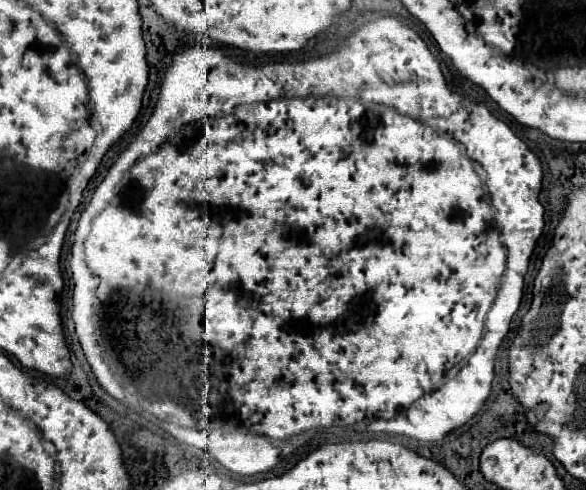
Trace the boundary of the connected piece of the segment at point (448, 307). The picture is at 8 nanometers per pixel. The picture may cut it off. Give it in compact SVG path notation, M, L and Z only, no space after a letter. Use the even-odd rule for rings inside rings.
M380 16L380 18L376 18L376 20L372 20L372 22L366 22L366 24L362 24L362 26L358 26L358 28L356 28L356 30L354 30L354 32L352 32L352 36L350 36L350 38L346 38L346 40L344 40L344 42L340 42L340 44L338 44L338 46L336 46L336 48L334 48L334 50L332 50L332 52L330 52L330 54L326 54L326 56L322 56L322 58L314 58L314 60L306 60L306 62L296 62L296 64L286 64L286 62L274 62L274 64L268 64L268 66L266 66L266 68L256 68L256 72L250 72L250 68L256 68L256 66L244 66L244 64L240 64L240 62L234 62L234 60L232 60L232 58L228 58L228 56L224 56L224 54L222 54L222 52L220 52L220 50L216 50L216 48L208 48L208 46L190 46L190 48L182 48L182 50L180 50L180 52L178 52L178 54L176 54L176 56L174 56L174 60L172 60L172 64L170 64L170 66L168 66L168 68L166 68L166 74L164 74L164 80L162 80L162 86L160 86L160 98L158 98L158 104L156 104L156 108L154 108L154 112L152 112L152 116L150 116L150 120L148 120L148 124L146 124L146 126L144 126L144 128L142 128L142 132L140 132L140 134L138 134L138 136L136 136L136 140L134 140L134 142L132 142L132 144L130 144L130 146L128 146L128 148L126 148L126 150L124 150L124 152L122 152L122 154L120 154L120 156L118 156L118 160L116 160L116 162L114 162L114 164L112 164L112 168L110 168L110 170L108 170L108 174L106 174L106 178L104 178L104 180L102 180L102 182L100 182L100 186L98 186L98 188L96 188L96 190L94 190L94 196L92 196L92 200L90 200L90 204L88 204L88 208L86 208L86 210L84 210L84 212L82 212L82 216L80 216L80 222L78 222L78 230L76 230L76 236L74 236L74 244L72 244L72 254L70 254L70 270L72 270L72 280L74 280L74 292L72 292L72 302L74 302L74 304L72 304L72 320L74 320L74 326L76 326L76 338L78 338L78 342L80 342L80 348L82 348L82 352L84 352L84 356L86 356L86 360L88 360L88 364L90 364L90 368L92 368L92 372L94 372L94 376L96 376L96 380L98 380L98 384L100 384L100 386L102 386L102 388L104 388L104 390L106 390L106 392L108 392L108 394L110 394L110 396L112 396L112 398L116 398L116 400L118 400L118 402L122 402L122 404L126 404L126 406L128 406L128 404L130 404L130 402L128 402L128 396L126 396L126 390L124 390L124 388L122 388L122 386L120 386L120 384L118 384L118 382L116 382L116 380L114 380L114 372L112 372L112 370L110 370L110 368L108 368L108 364L106 364L106 362L104 362L104 360L102 360L102 356L100 356L100 346L98 346L98 318L96 318L96 310L98 310L98 306L100 306L100 300L96 300L96 276L98 276L98 278L100 278L100 288L102 288L102 292L106 292L106 294L110 294L110 292L112 292L112 290L116 290L116 288L120 288L120 286L124 286L124 290L126 290L126 288L132 288L132 290L136 290L136 292L140 292L140 294L138 294L138 296L136 296L136 292L128 292L128 296L130 296L130 298L128 298L128 296L126 296L126 292L124 292L124 294L122 294L122 292L118 292L118 294L116 294L116 296L118 296L118 298L108 298L108 300L106 300L106 302L104 302L104 314L106 314L106 324L108 324L108 328L114 328L114 334L112 334L112 336L114 336L114 338L124 338L124 354L150 354L150 386L144 386L144 384L142 384L142 386L140 386L140 390L142 390L142 388L150 388L150 390L156 390L156 386L160 386L160 390L162 390L162 394L166 394L166 396L168 396L168 398L176 398L176 400L178 400L178 402L180 402L180 406L182 406L182 408L184 408L184 410L188 410L188 412L190 412L190 414L192 414L192 416L194 416L194 418L196 418L196 420L200 420L200 422L206 422L206 424L208 424L208 422L210 422L210 406L208 406L208 398L210 398L210 384L212 384L212 424L220 424L220 428L222 428L222 430L214 430L214 428L204 428L204 430L202 430L202 428L196 428L196 426L194 426L194 422L192 422L192 424L190 424L190 426L182 426L182 430L174 430L174 434L176 434L176 436L178 436L178 438L180 438L180 440L182 440L182 442L190 442L190 432L192 432L192 446L196 446L196 448L202 448L202 450L206 450L206 452L208 452L208 454L210 454L210 456L212 456L212 458L216 458L216 460L218 460L218 462L232 462L232 468L250 468L250 474L258 474L258 472L266 472L266 470L272 470L272 468L274 468L274 466L276 466L276 464L278 464L278 462L280 462L280 460L282 460L282 458L286 458L286 456L288 456L288 454L290 454L290 450L282 450L282 448L280 448L280 444L272 444L272 440L288 440L288 438L292 438L292 436L296 436L296 434L302 434L302 432L306 432L306 430L316 430L316 428L326 428L326 426L332 426L332 424L334 424L334 422L342 422L342 424L356 424L356 422L372 422L372 420L378 420L378 418L384 418L384 420L378 420L378 422L374 422L374 424L372 424L372 426L370 426L370 428L372 428L372 430L376 430L376 432L386 432L386 434L398 434L398 436L408 436L408 438L414 438L414 440L420 440L420 442L440 442L440 440L444 440L444 438L446 438L446 436L448 436L448 434L450 434L450 432L454 432L454 430L456 430L456 428L460 428L460 426L464 426L464 424L466 424L466 422L468 422L468 420L470 420L470 418L474 418L474 416L476 416L476 414L478 414L478 412L480 412L480 410L482 410L482 406L484 406L484 402L486 402L486 400L488 400L488 396L490 396L490 392L492 392L492 380L494 380L494 360L496 360L496 352L498 352L498 348L500 348L500 344L502 344L502 340L504 340L504 338L506 338L506 334L508 334L508 330L510 330L510 322L512 322L512 316L514 316L514 314L516 314L516 310L518 310L518 308L520 308L520 300L522 300L522 288L524 288L524 286L522 286L522 284L524 284L524 276L526 276L526 270L528 270L528 262L530 262L530 256L532 256L532 252L534 252L534 248L536 248L536 242L538 242L538 238L540 238L540 236L542 236L542 228L544 228L544 206L542 206L542 204L540 204L540 200L538 200L538 196L540 196L540 188L542 188L542 178L544 178L544 172L542 172L542 162L540 162L540 160L538 160L538 156L536 156L536 154L534 154L534 152L532 152L532 150L530 150L530 148L528 148L528 146L526 146L526 142L524 142L524 140L520 140L520 138L519 138L519 137L517 137L517 135L516 135L516 134L515 134L515 133L514 133L514 132L513 132L513 131L512 131L512 129L511 129L511 128L510 128L510 126L509 126L509 125L508 125L508 124L506 124L506 123L505 123L505 122L504 122L504 121L502 121L502 120L501 120L501 119L498 119L498 118L494 118L494 116L492 116L492 114L490 114L490 110L488 110L488 108L486 108L486 106L485 106L485 105L484 105L484 104L482 104L482 103L478 103L478 102L475 102L475 101L473 101L473 102L472 102L472 100L468 100L468 98L466 98L466 96L464 96L464 94L458 94L458 92L454 92L454 90L450 90L450 88L448 88L448 86L446 86L446 80L444 80L444 74L442 74L442 70L440 70L440 64L438 64L438 60L436 60L436 58L434 58L434 56L432 56L432 52L430 52L430 50L428 50L428 46L426 46L426 42L424 42L424 40L422 40L422 38L420 38L420 36L418 36L418 34L416 34L416 30L412 30L412 28L410 28L410 26L406 26L406 24L402 24L402 22L400 22L400 20L398 20L398 18L396 18L396 16ZM240 104L250 104L250 106L248 106L248 110L246 110L246 118L238 118L238 116L228 116L228 114L232 114L232 110L234 110L234 108L236 108L236 106L240 106ZM205 118L209 118L209 119L212 119L212 120L208 120L208 122L206 122L206 124L204 124L204 128L206 128L206 132L204 132L204 128L202 128L202 130L200 130L200 132L198 132L198 130L196 130L196 132L188 132L188 130L184 130L184 132L180 132L180 134L178 134L178 138L176 138L176 142L166 142L166 138L168 138L168 136L172 136L172 134L176 134L176 132L178 132L178 130L180 130L180 128L182 128L182 126L184 126L184 124L188 124L188 122L199 122L199 121L201 121L201 120L203 120L203 119L205 119ZM434 128L440 128L440 130L444 130L444 132L446 132L446 134L450 134L450 136L452 136L452 138L454 138L454 140L452 140L452 138L448 138L448 136L444 136L444 134L440 134L440 132L436 132L436 130L434 130ZM474 160L476 160L476 162L480 162L480 164L482 164L482 168L484 168L484 170L486 170L486 172L488 172L488 186L486 186L486 182L484 182L484 178L482 178L482 176L480 176L480 174L478 174L478 170L476 170L476 166L474 166ZM124 179L125 179L125 180L130 180L130 182L131 182L131 183L136 183L136 184L137 184L137 185L138 185L138 186L140 186L140 190L142 190L142 194L138 194L138 198L136 198L136 202L134 202L134 204L132 204L132 202L130 202L130 204L126 204L126 202L112 202L112 204L108 204L108 202L110 202L110 200L112 200L112 198L114 198L114 196L116 196L116 186L118 186L118 184L120 184L120 182L122 182L122 180L124 180ZM192 218L198 218L198 220L200 220L200 218L202 218L202 224L200 224L200 226L198 226L198 224L194 224L194 222L192 222ZM188 250L194 250L194 256L192 256L192 264L194 264L194 262L198 262L198 264L194 264L194 266L202 266L202 268L196 268L196 270L194 270L194 272L200 272L200 274L192 274L192 268L194 268L194 266L186 266L186 264L188 264L188 262L190 262L190 258L186 258L186 256L188 256ZM148 282L150 282L150 286L152 286L152 288L156 288L156 290L160 290L160 292L162 292L162 294L166 294L166 296L168 296L168 298L174 298L174 300L176 300L176 298L178 298L178 300L182 300L182 298L198 298L198 300L200 300L200 302L202 302L202 306L194 306L194 312L192 312L192 310L184 310L184 316L194 316L194 318L204 318L204 314L206 314L206 320L202 320L202 322L204 322L204 324L178 324L178 322L158 322L158 306L160 306L160 298L158 298L158 296L160 296L160 294L158 294L158 292L156 292L156 290L144 290L144 292L142 292L142 288L144 288L144 286L148 286ZM352 306L354 306L354 308L356 308L356 312L358 312L358 314L356 314L356 322L354 322L354 314L352 314ZM228 428L240 428L240 430L248 430L248 432L238 432L238 430L234 430L234 432L224 432L224 430L228 430Z

